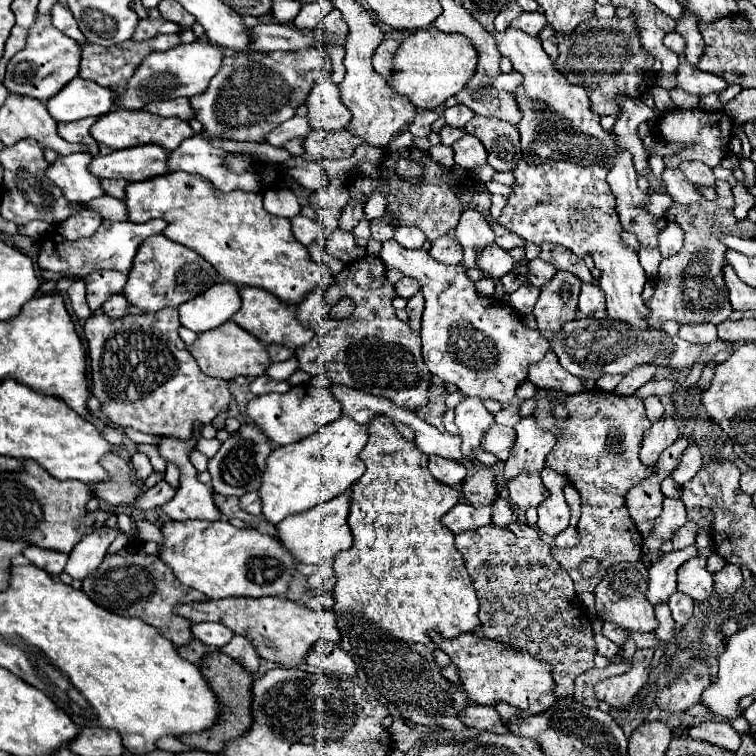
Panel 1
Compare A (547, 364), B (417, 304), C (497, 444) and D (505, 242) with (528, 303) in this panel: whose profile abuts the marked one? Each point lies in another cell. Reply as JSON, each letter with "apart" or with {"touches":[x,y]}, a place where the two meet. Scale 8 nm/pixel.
{"A":"apart","B":"apart","C":"apart","D":"apart"}

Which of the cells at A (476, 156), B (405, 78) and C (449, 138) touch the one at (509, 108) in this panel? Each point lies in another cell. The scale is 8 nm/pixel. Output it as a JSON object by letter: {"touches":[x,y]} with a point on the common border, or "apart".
{"A":"apart","B":{"touches":[460,91]},"C":"apart"}

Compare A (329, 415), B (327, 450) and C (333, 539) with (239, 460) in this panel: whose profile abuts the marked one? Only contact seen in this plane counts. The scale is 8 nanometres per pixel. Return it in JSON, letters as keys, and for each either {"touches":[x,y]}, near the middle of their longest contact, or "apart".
{"A":{"touches":[264,432]},"B":{"touches":[265,468]},"C":"apart"}

